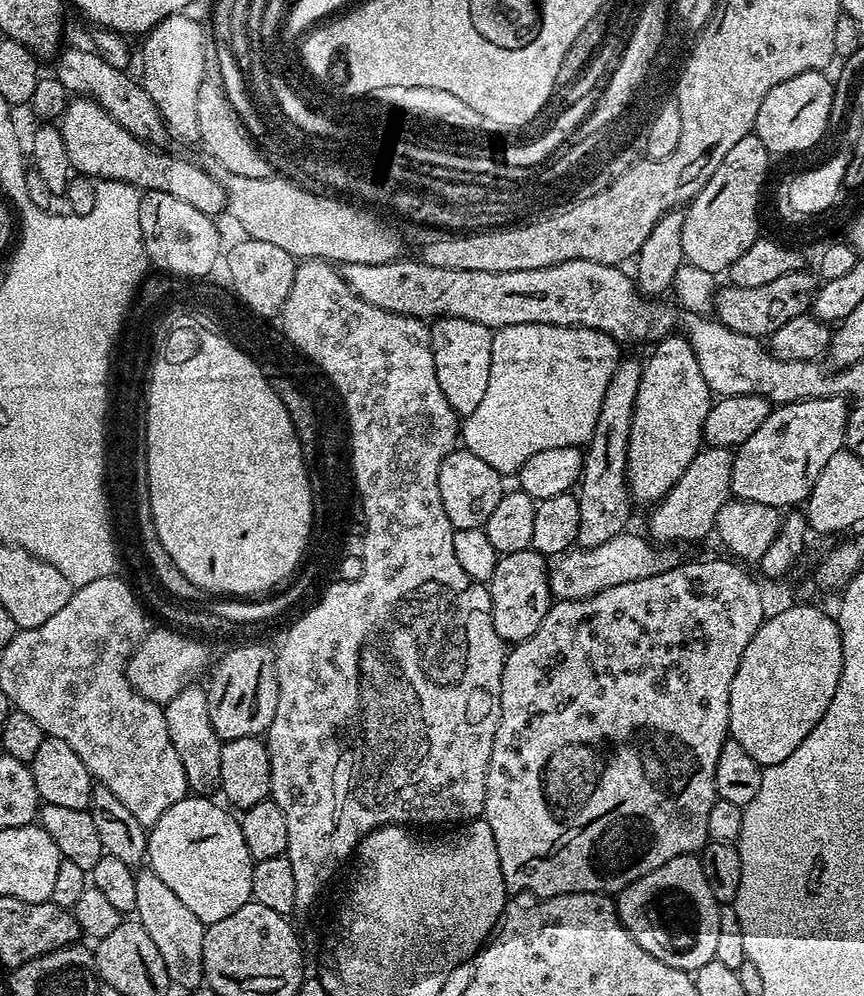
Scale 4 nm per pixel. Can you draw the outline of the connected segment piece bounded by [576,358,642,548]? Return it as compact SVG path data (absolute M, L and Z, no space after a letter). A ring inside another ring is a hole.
M621 359L602 398L594 434L586 445L584 475L578 485L580 521L576 544L581 548L602 546L602 542L610 542L610 538L629 527L628 515L632 512L634 501L628 491L628 439L634 402L638 398L641 367L639 359Z

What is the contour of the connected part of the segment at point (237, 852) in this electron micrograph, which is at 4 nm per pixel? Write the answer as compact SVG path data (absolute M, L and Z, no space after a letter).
M204 794L186 795L174 802L148 832L147 867L206 926L222 922L222 918L242 910L252 900L254 861L250 850L246 850L239 819L220 804Z

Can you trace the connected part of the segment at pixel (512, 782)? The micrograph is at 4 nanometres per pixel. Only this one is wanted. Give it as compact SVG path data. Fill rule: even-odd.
M696 560L693 564L682 562L677 568L666 570L662 574L654 574L650 578L642 578L634 582L622 582L618 586L610 586L598 594L585 600L556 600L548 609L546 618L520 644L511 645L510 651L504 658L502 670L502 690L500 691L500 721L494 734L494 750L490 750L490 762L486 774L486 802L484 803L483 820L488 823L490 830L494 830L494 842L498 842L498 862L502 862L502 878L509 893L529 892L529 897L543 898L545 896L561 896L575 892L603 892L605 894L619 894L630 882L642 878L642 874L650 874L650 870L658 870L658 866L666 866L670 858L690 856L699 853L704 845L709 843L708 823L710 822L710 806L716 801L716 767L718 754L722 754L722 746L730 739L728 734L728 715L730 714L730 682L734 682L734 674L738 670L738 662L742 662L742 650L750 646L750 638L758 634L758 626L766 618L764 612L764 596L756 585L757 577L747 572L747 567L728 560Z

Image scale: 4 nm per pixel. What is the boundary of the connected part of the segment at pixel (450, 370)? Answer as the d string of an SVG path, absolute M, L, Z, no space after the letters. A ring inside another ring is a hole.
M445 316L431 325L430 335L438 386L442 386L442 394L446 394L446 402L450 402L456 415L467 418L478 410L482 397L486 395L486 386L490 386L493 329L482 326L482 322Z

